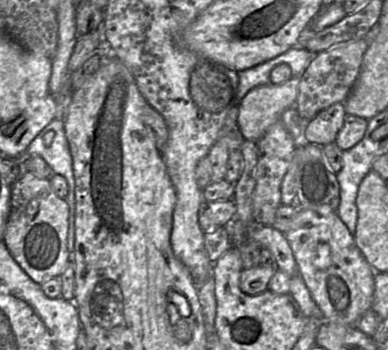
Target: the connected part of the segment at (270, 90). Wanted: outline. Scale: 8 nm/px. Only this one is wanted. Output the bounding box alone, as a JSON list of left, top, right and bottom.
[238,76,300,142]

